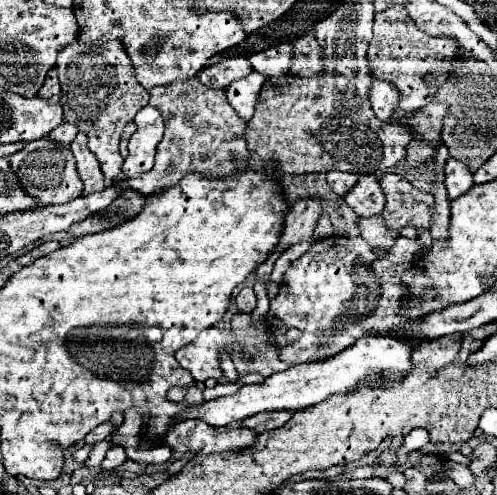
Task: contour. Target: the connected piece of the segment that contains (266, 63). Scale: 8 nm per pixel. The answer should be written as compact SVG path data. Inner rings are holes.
M288 41L284 45L258 51L254 55L250 55L248 59L250 59L254 71L262 73L264 77L280 77L280 75L288 75L290 63L296 59L296 55L292 49L292 41Z

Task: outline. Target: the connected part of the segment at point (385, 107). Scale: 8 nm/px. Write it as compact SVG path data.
M376 81L372 85L372 109L380 121L388 121L400 103L400 93L390 81Z

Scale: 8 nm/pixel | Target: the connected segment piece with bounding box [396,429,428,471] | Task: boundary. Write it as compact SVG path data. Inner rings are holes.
M412 429L412 433L408 433L396 453L396 471L402 471L400 467L404 467L404 463L408 461L408 455L414 449L422 449L428 443L428 431L426 429Z

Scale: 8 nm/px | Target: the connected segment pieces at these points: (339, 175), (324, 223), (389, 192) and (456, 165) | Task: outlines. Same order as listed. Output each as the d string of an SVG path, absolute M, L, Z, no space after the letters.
M328 171L326 173L326 181L336 195L344 195L348 189L352 189L352 185L356 185L358 177L360 175L356 175L356 173L342 173L342 171Z
M320 219L318 225L316 225L316 229L314 229L314 241L326 239L326 237L330 237L330 235L332 235L332 225L330 225L330 221L328 221L328 219Z
M384 173L380 177L380 187L386 195L386 207L382 211L384 225L392 233L400 233L408 225L414 225L416 229L430 229L432 215L434 215L434 195L432 193L424 193L424 191L414 189L410 185L410 181L406 181L404 177L400 177L396 173Z
M448 159L446 165L444 165L444 185L446 185L446 191L448 191L448 197L450 199L456 199L464 193L468 193L474 185L474 179L472 179L472 173L468 171L468 167L456 159Z

